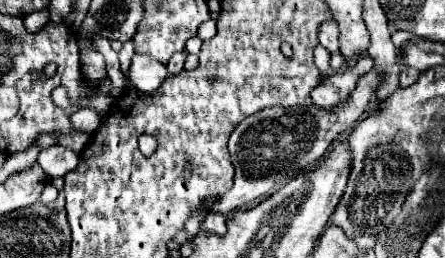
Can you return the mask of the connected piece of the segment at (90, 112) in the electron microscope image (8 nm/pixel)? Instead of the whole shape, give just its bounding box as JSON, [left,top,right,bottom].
[72,107,100,133]

